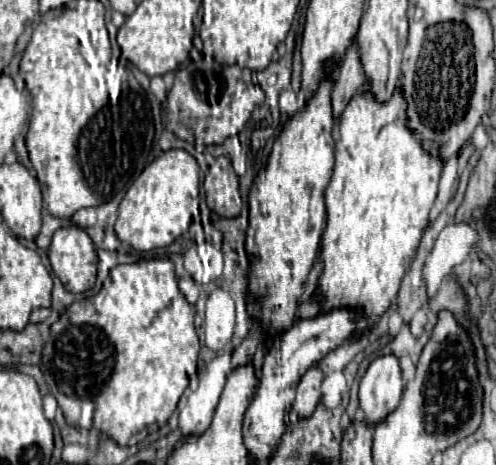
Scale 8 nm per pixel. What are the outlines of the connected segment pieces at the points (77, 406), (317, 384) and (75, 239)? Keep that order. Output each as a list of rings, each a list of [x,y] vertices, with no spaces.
[[[154,258],[154,260],[140,260],[136,264],[118,264],[110,270],[108,278],[104,280],[102,290],[86,300],[76,300],[54,324],[52,324],[52,332],[50,332],[50,340],[44,348],[44,378],[46,384],[52,392],[52,396],[58,400],[58,406],[64,412],[64,418],[68,424],[81,429],[97,429],[106,432],[112,440],[116,440],[120,446],[128,446],[130,440],[146,426],[150,424],[166,424],[168,418],[172,416],[172,412],[176,410],[176,404],[180,400],[180,396],[184,394],[184,390],[189,385],[189,374],[197,371],[197,361],[200,352],[200,340],[194,328],[194,306],[188,304],[188,300],[184,298],[184,294],[178,288],[178,280],[174,274],[174,264],[168,258]]]
[[[312,366],[300,380],[298,390],[296,390],[296,400],[294,400],[294,410],[298,412],[300,418],[310,416],[320,402],[320,388],[322,388],[324,374],[320,366]]]
[[[80,226],[58,228],[48,250],[54,274],[70,288],[70,292],[86,292],[96,282],[98,256],[86,230]]]

